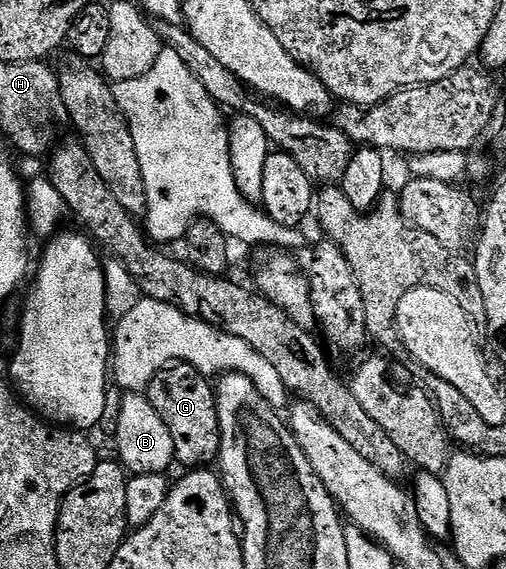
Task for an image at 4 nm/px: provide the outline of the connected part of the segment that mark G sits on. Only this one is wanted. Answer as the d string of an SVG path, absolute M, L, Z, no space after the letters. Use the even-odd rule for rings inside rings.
M180 362L166 366L155 374L149 384L147 395L151 406L163 418L163 426L171 430L171 442L175 442L175 460L178 465L186 464L189 470L198 466L209 466L217 460L221 449L217 394L212 383L208 384L206 373L195 370Z

